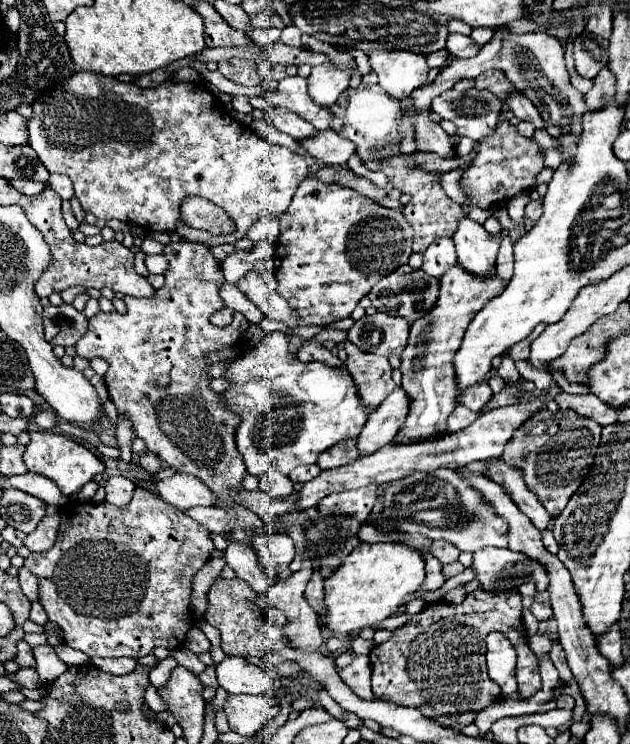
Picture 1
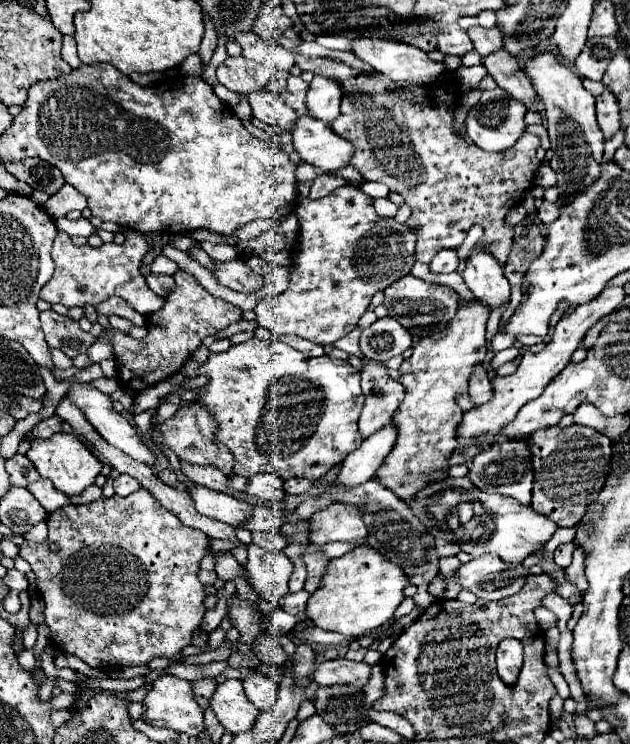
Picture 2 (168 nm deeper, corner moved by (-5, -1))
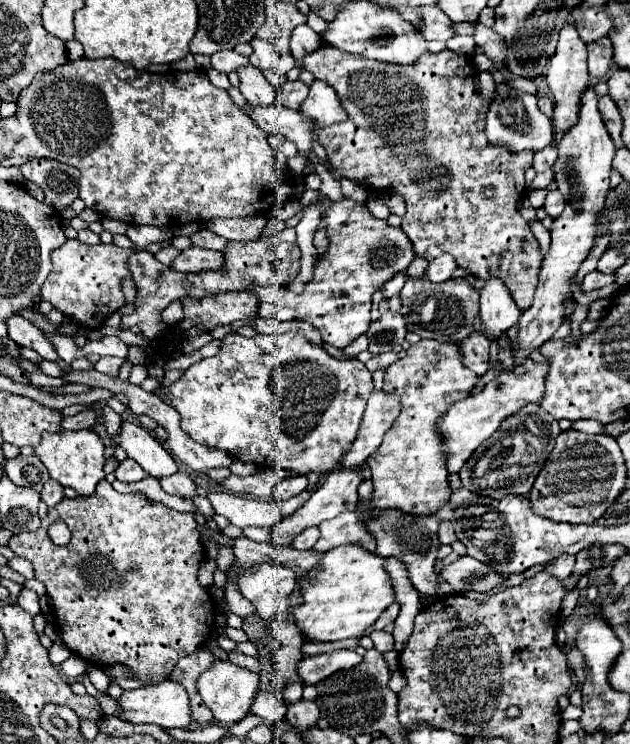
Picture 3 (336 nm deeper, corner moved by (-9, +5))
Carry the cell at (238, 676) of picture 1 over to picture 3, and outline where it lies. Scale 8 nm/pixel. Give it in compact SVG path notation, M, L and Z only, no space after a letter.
M273 689L259 691L251 705L251 711L257 717L269 721L269 725L277 725L279 721L283 721L287 717L287 705L281 699L277 699Z

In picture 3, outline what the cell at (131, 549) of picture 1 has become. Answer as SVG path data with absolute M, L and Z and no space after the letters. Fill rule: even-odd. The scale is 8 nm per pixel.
M103 479L91 497L65 497L49 509L37 531L13 535L7 547L29 559L35 579L47 587L63 643L87 663L101 667L121 663L129 667L133 679L145 685L165 681L181 657L197 651L207 641L215 623L213 599L197 583L197 569L205 559L205 551L195 515L173 511L159 501L151 501L145 493L117 493ZM55 519L65 521L73 531L71 541L63 547L53 545L47 537L47 527Z

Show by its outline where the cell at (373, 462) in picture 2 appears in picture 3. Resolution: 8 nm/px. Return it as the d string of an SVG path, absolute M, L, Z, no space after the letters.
M357 467L357 469L333 469L333 471L325 477L323 487L317 489L317 491L311 495L311 499L309 499L303 507L299 507L299 511L295 511L295 513L289 515L289 517L283 517L281 523L277 523L277 525L271 529L271 545L279 547L279 549L285 549L285 547L289 547L289 545L293 543L293 539L295 539L301 531L305 531L307 527L315 527L315 525L319 525L319 523L323 523L323 521L327 521L327 519L337 517L337 515L343 513L343 511L355 511L357 501L359 501L359 497L357 497L357 487L359 487L359 483L361 483L361 467Z

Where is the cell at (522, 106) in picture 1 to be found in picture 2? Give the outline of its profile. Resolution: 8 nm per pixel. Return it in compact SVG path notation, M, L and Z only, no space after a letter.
M499 49L497 53L483 59L483 65L487 67L489 75L497 81L501 89L505 89L515 101L523 103L527 109L535 105L535 91L531 81L521 73L515 57L507 53L505 49Z

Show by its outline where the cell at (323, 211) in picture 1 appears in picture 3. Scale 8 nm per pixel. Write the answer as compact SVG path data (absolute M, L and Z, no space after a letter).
M353 199L331 203L325 221L329 251L319 257L313 279L303 285L303 291L285 295L281 305L295 307L299 321L311 323L321 331L325 343L343 349L367 333L371 325L371 295L397 271L407 269L415 259L415 251L401 229L375 219L365 205L357 205Z

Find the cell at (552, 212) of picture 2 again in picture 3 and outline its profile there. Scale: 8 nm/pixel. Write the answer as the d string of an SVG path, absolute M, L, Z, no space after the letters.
M549 191L547 199L545 199L545 211L551 217L557 217L565 207L565 199L561 195L561 191Z

